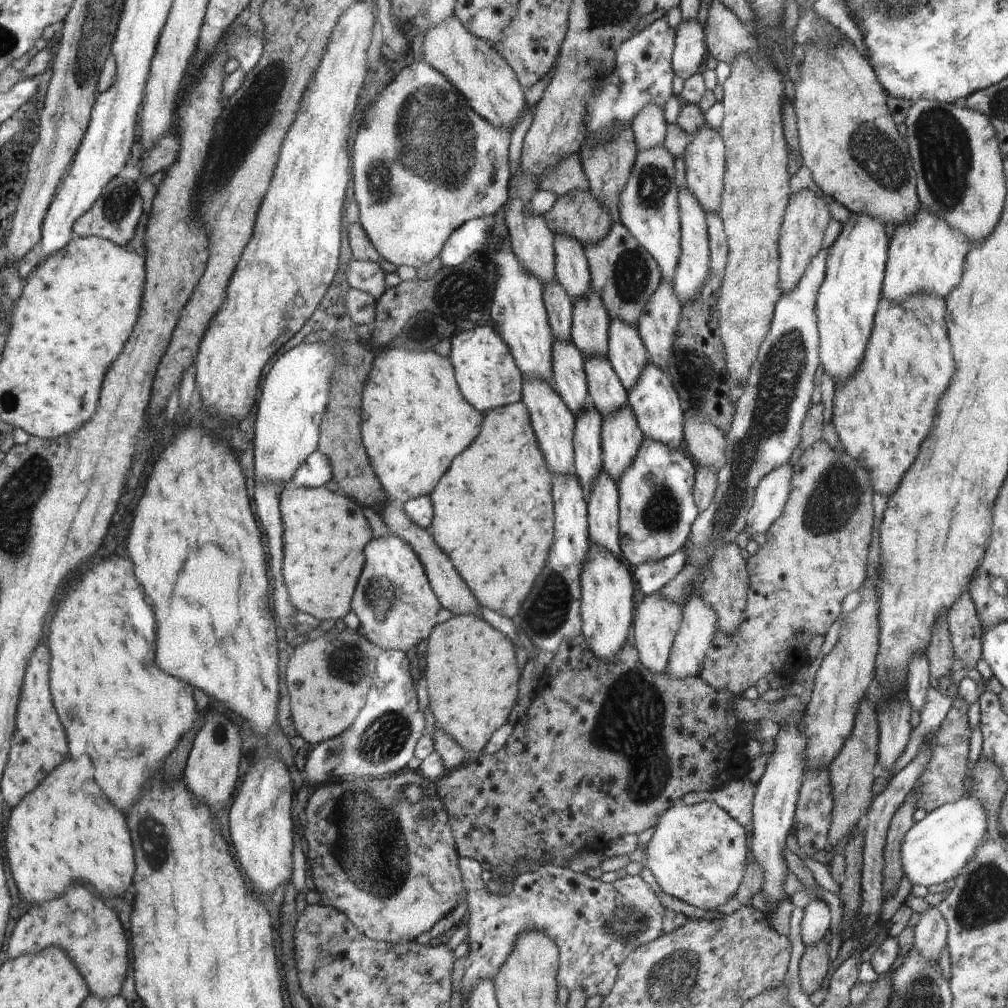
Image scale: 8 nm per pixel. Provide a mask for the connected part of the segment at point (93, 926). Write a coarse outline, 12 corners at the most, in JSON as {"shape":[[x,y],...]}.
{"shape":[[86,886],[32,908],[10,958],[62,946],[94,994],[122,992],[130,938]]}

